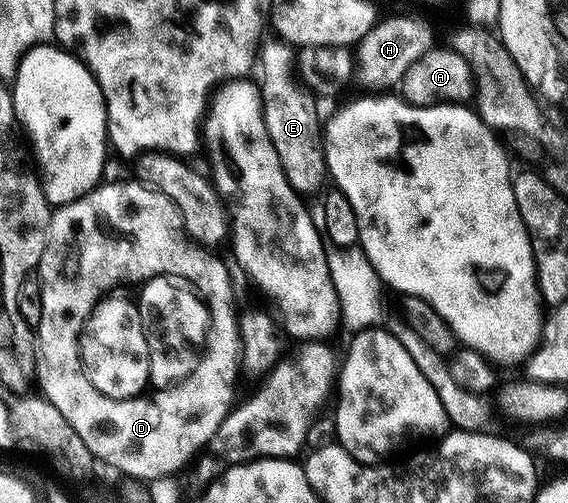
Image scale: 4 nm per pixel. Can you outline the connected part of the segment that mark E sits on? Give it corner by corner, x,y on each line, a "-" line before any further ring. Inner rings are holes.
272,40
272,43
261,47
258,58
258,66
262,68
260,95
267,135
270,136
270,144
274,144
274,152
278,152
278,160
282,160
282,172
286,172
286,180
290,180
297,194
309,196
325,185
328,162
324,158
315,95
298,83
293,54
293,49
279,40

